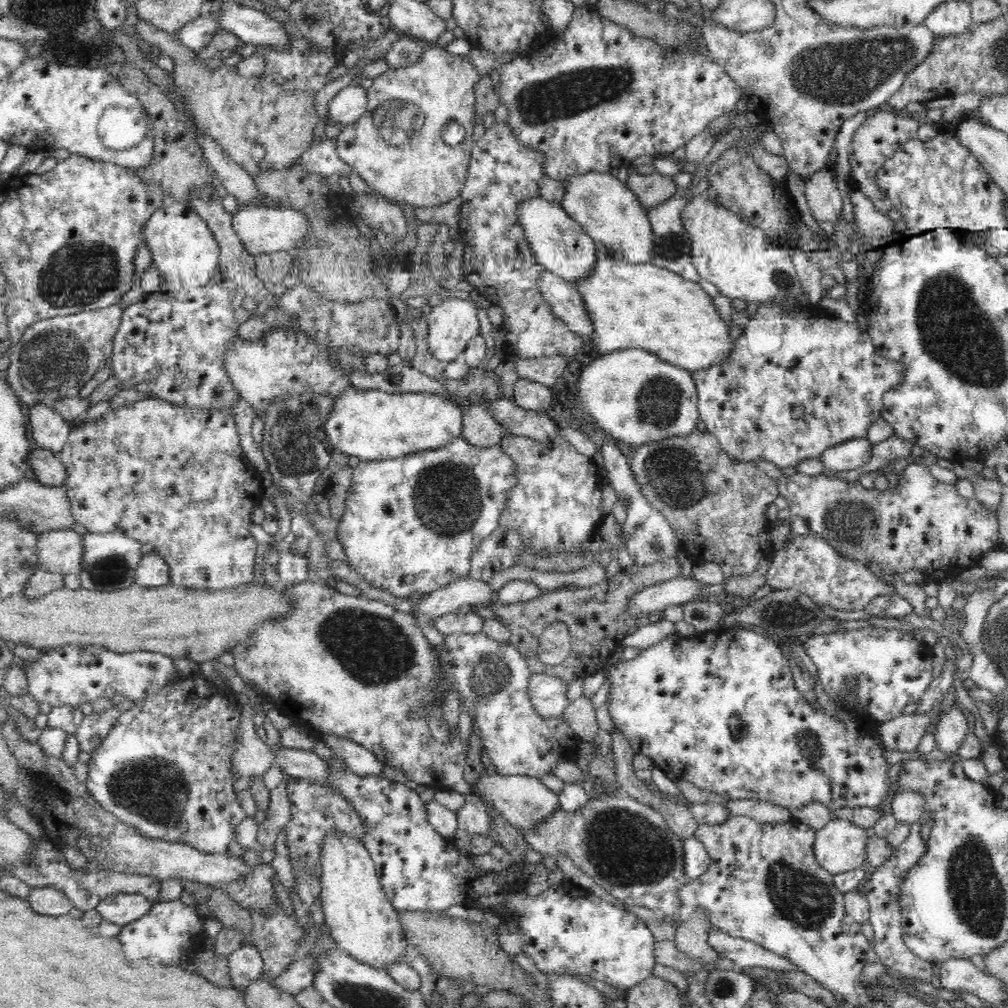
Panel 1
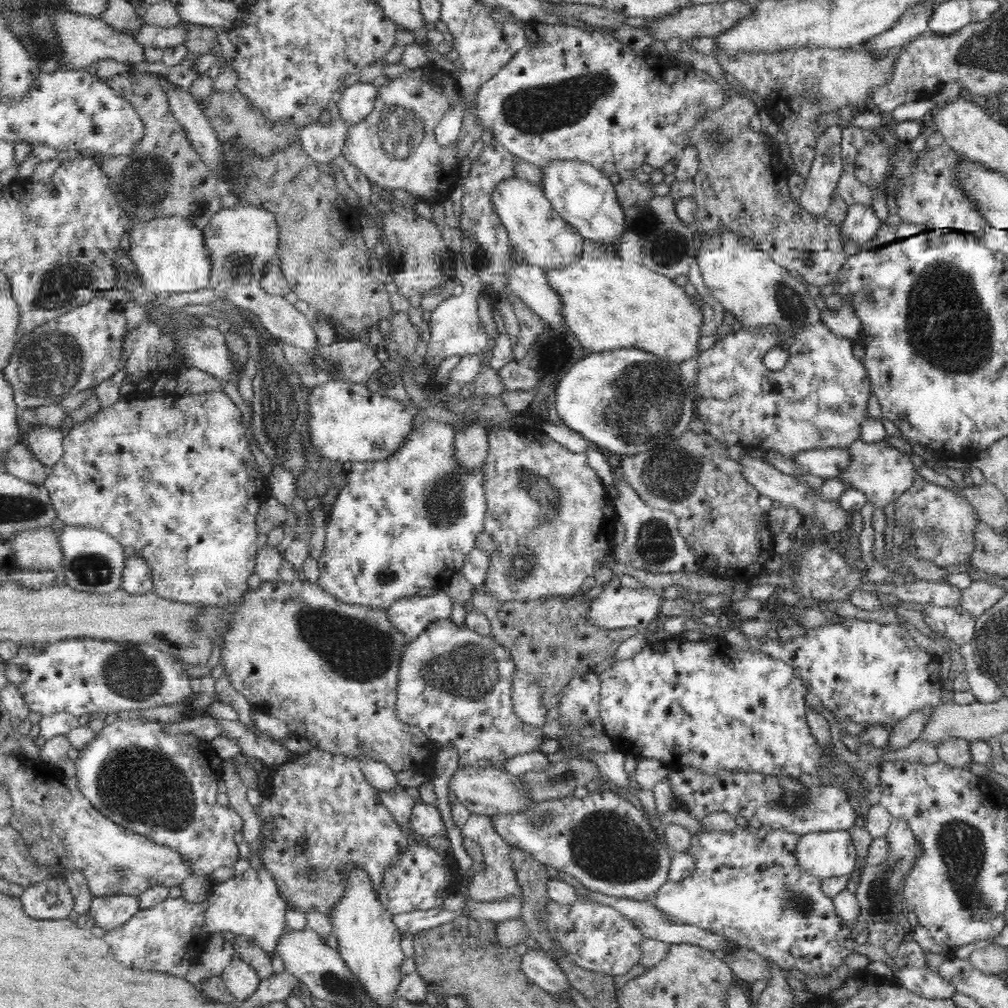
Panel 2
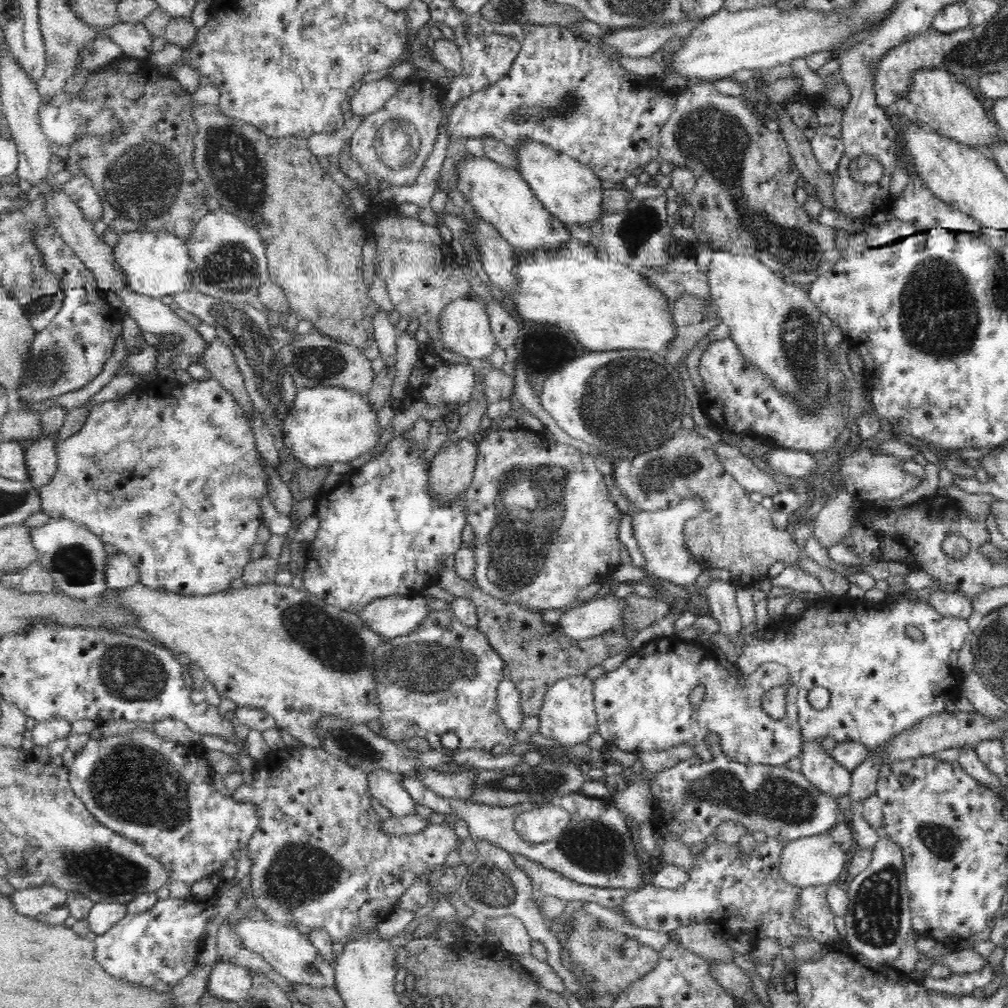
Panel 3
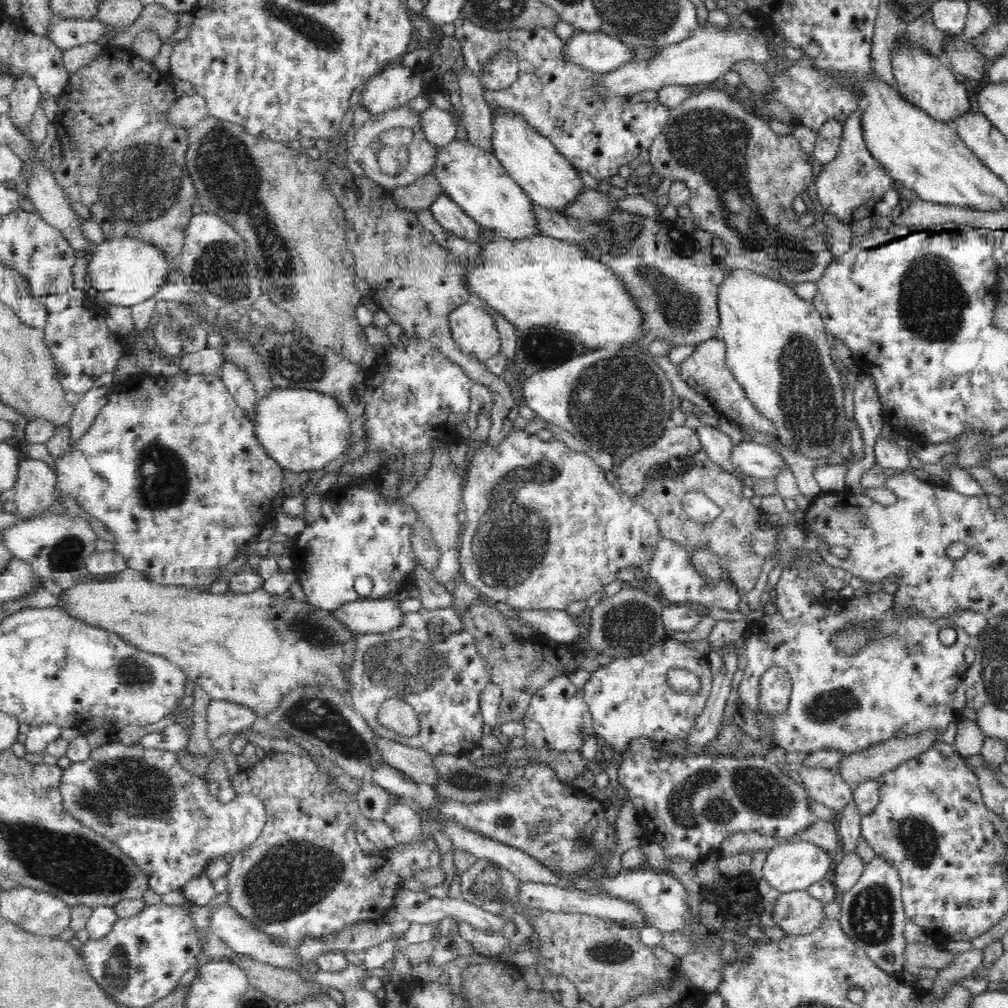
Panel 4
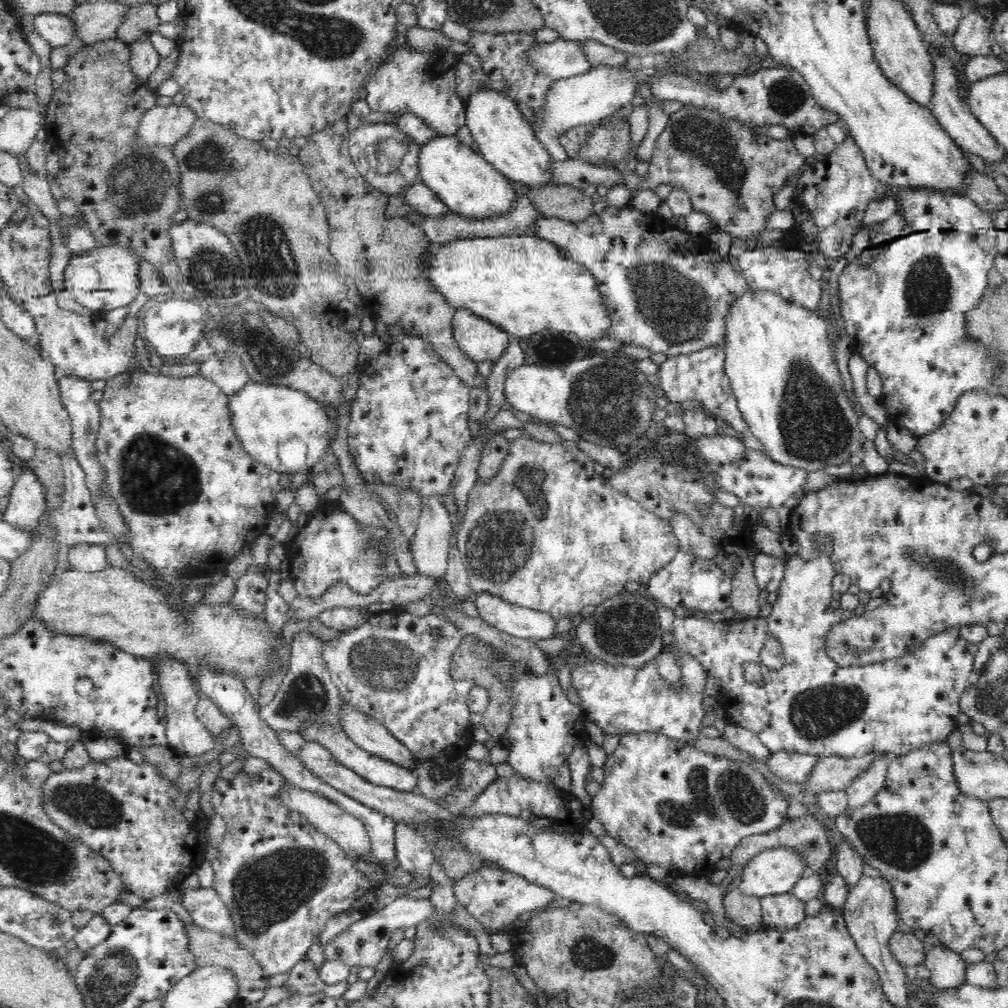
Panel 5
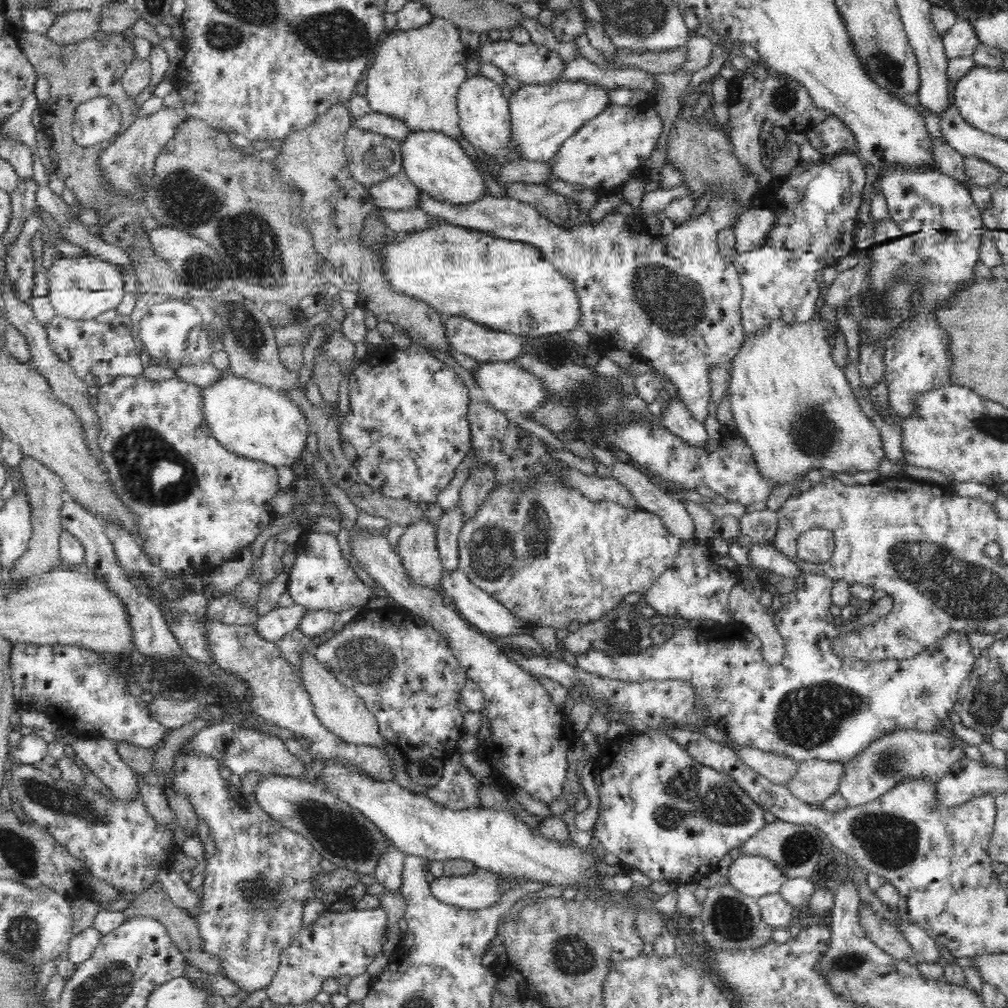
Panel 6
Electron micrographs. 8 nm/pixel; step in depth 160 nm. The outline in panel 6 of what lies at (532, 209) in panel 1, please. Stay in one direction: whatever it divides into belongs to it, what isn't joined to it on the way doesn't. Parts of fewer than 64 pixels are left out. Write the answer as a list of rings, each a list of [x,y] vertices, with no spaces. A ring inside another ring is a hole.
[[[414,131],[397,150],[402,160],[402,168],[408,173],[410,180],[434,200],[472,205],[489,194],[483,173],[478,172],[472,157],[462,149],[458,138],[446,136],[444,133]]]

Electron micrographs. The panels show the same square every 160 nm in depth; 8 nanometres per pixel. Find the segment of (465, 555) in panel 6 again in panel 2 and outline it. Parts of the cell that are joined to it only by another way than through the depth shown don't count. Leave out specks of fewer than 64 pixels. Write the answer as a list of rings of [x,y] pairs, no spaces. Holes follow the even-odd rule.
[[[490,428],[488,438],[490,448],[487,458],[481,466],[485,473],[486,501],[488,501],[489,514],[486,514],[486,526],[484,531],[491,535],[496,542],[497,550],[490,552],[493,555],[492,566],[490,566],[488,578],[486,578],[485,589],[498,600],[511,603],[513,601],[535,601],[543,597],[563,596],[578,593],[582,590],[584,579],[594,576],[600,568],[600,560],[611,554],[610,544],[613,542],[613,532],[616,523],[616,510],[614,501],[603,486],[603,481],[597,476],[597,472],[590,466],[587,453],[576,454],[569,451],[564,445],[552,440],[546,433],[534,428],[520,428],[516,431],[507,428]]]

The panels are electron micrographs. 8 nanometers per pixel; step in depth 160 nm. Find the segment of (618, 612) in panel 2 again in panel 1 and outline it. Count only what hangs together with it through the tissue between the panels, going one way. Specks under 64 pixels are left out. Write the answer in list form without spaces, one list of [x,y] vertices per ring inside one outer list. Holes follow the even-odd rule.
[[[681,575],[675,576],[634,594],[630,600],[630,613],[638,615],[665,610],[668,606],[682,606],[686,601],[702,599],[704,588],[708,588],[708,584],[696,580],[693,575],[686,578]]]

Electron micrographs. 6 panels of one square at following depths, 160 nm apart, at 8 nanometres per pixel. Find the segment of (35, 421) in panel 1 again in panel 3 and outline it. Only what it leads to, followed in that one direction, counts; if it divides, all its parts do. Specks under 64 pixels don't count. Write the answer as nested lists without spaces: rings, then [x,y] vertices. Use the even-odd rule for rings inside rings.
[[[43,435],[34,439],[34,443],[25,450],[30,481],[37,490],[47,484],[57,472],[57,443],[55,436]]]

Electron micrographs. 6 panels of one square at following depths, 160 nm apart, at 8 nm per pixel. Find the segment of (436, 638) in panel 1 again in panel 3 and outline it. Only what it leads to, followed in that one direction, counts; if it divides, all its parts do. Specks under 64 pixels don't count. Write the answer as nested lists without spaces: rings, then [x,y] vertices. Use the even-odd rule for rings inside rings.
[[[414,594],[378,598],[356,613],[365,619],[367,626],[390,639],[416,630],[432,610],[422,594]]]

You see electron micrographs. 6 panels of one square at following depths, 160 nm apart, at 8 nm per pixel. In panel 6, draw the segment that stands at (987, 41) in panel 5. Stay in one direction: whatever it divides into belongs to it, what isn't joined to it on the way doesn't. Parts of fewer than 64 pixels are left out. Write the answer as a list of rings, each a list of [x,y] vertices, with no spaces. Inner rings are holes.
[[[970,19],[957,20],[956,24],[942,35],[942,42],[946,47],[946,55],[953,58],[973,56],[980,46],[980,37]]]

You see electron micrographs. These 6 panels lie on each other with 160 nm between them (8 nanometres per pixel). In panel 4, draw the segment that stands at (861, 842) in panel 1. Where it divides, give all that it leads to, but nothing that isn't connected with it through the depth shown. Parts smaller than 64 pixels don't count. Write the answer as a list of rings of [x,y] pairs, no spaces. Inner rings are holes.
[[[782,841],[780,845],[768,850],[762,878],[767,881],[768,885],[781,893],[807,890],[816,882],[825,880],[826,874],[829,874],[830,870],[832,871],[832,860],[833,857],[814,842]]]

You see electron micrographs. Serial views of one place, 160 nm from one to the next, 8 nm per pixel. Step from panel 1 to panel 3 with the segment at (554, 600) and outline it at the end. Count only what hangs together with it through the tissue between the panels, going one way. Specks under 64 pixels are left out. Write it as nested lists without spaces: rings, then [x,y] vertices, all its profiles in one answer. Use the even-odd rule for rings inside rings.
[[[442,566],[441,578],[438,585],[449,594],[457,597],[468,597],[474,600],[478,606],[482,602],[482,614],[490,612],[486,620],[479,620],[478,629],[482,631],[490,645],[502,655],[506,663],[510,679],[520,689],[520,701],[522,709],[526,713],[521,730],[528,732],[539,731],[540,721],[538,714],[542,710],[546,692],[562,678],[570,675],[581,675],[588,672],[588,668],[602,664],[606,658],[624,651],[632,644],[632,637],[620,631],[604,633],[600,636],[575,639],[570,637],[561,626],[549,624],[544,620],[542,612],[530,612],[528,608],[522,608],[520,603],[514,602],[514,608],[510,604],[502,606],[502,599],[492,596],[482,590],[474,581],[464,580],[452,568]],[[514,624],[514,626],[512,626]],[[514,630],[514,632],[512,632]]]

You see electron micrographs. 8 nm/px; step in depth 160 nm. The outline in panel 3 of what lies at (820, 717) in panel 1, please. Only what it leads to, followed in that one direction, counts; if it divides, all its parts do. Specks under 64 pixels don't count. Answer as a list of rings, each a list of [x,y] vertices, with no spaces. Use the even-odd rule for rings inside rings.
[[[676,636],[656,637],[627,657],[616,669],[604,673],[593,681],[598,732],[607,744],[613,744],[624,752],[662,752],[680,745],[692,746],[694,754],[703,761],[712,762],[714,754],[706,743],[706,736],[714,732],[720,738],[720,748],[730,759],[745,765],[787,766],[790,760],[801,758],[804,735],[798,718],[798,688],[789,684],[789,672],[779,662],[765,662],[745,675],[734,676],[726,670],[709,644],[703,641],[687,642]],[[696,686],[704,688],[704,696],[698,706],[692,704],[690,694]],[[776,686],[786,687],[785,716],[772,718],[764,710],[764,694]]]

